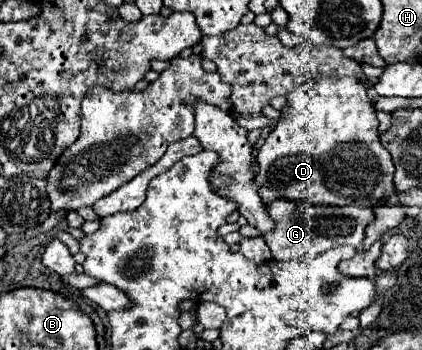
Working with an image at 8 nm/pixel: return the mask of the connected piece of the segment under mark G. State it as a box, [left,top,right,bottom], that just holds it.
[263,199,373,261]

